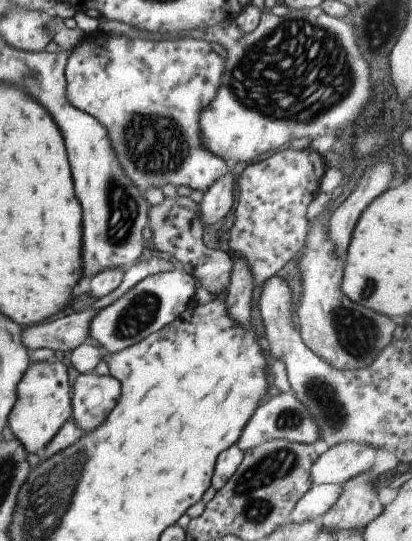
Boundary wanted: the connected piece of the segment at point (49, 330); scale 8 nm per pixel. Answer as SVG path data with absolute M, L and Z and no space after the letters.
M88 308L82 313L70 314L60 319L55 319L55 321L33 325L23 332L21 330L21 341L23 341L25 349L29 352L35 351L39 347L48 347L53 349L53 351L73 351L83 341L87 341L87 337L89 337L89 323L95 317L95 313L99 313L99 311L93 311L93 309Z

